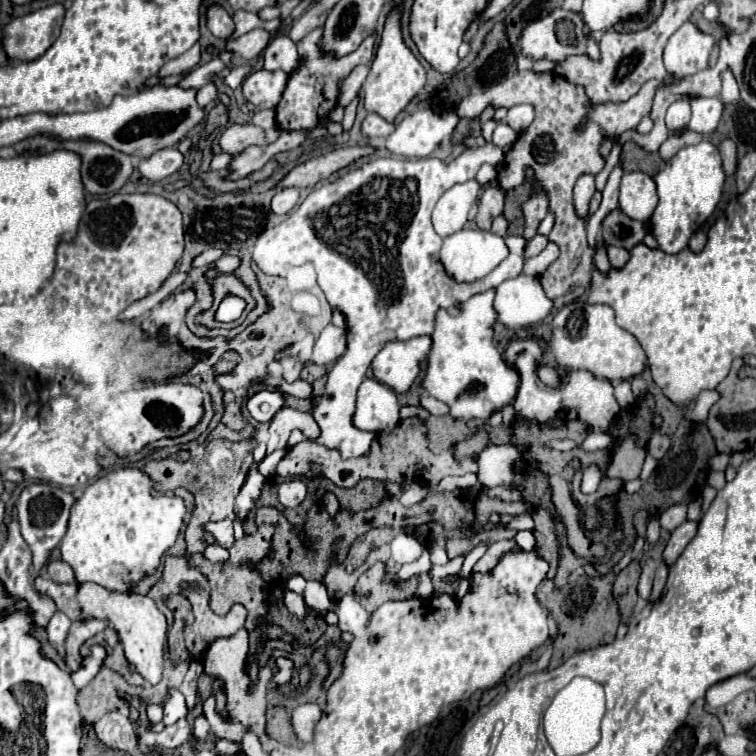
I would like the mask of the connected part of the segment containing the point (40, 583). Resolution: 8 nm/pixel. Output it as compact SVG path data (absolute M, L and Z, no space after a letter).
M36 576L34 588L46 596L50 596L58 610L64 612L72 620L86 620L86 618L106 618L112 622L114 630L120 636L124 646L124 654L130 664L150 682L156 684L163 673L163 662L167 652L168 622L166 616L156 608L156 604L148 596L140 596L136 592L116 594L114 590L104 590L104 586L96 586L94 582L86 584L56 584L54 580Z

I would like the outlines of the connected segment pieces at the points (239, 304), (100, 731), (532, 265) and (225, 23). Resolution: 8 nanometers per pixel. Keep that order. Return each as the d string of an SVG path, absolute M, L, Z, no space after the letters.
M226 298L226 300L220 304L220 308L218 308L218 312L216 312L216 318L218 318L220 322L232 322L232 320L240 318L242 310L244 310L244 300L240 300L240 298Z
M108 712L94 724L96 736L102 744L114 748L132 752L138 750L138 732L136 726L130 722L130 718L122 712Z
M550 242L538 256L528 258L524 262L524 274L528 274L528 276L540 276L556 258L558 258L558 246L554 242Z
M212 4L206 12L206 18L208 18L208 30L216 36L216 38L230 38L232 30L234 30L234 22L230 18L230 14L220 6L220 4Z

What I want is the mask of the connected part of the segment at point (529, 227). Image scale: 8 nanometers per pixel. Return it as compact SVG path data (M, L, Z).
M544 192L540 194L532 194L524 204L522 204L522 212L524 212L524 220L526 220L526 228L524 228L524 238L530 240L536 234L538 224L544 220L544 216L548 214L548 198Z

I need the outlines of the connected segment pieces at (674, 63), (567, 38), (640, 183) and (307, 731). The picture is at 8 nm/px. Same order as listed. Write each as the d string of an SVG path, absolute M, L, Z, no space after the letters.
M684 22L672 34L664 48L664 66L668 74L672 74L678 80L684 80L704 70L708 66L712 46L714 46L712 36L696 30L692 22Z
M562 8L552 10L552 14L538 18L536 22L530 22L520 34L520 50L524 56L528 56L532 60L544 58L544 60L552 60L552 62L564 60L566 56L572 56L572 54L584 54L584 52L588 52L590 58L594 58L594 60L600 56L600 50L598 50L594 38L584 36L582 18L576 12L562 10Z
M626 172L620 182L618 204L632 220L648 222L658 204L654 180L644 172Z
M300 704L290 712L290 722L300 742L310 742L316 722L322 716L322 708L318 704Z

